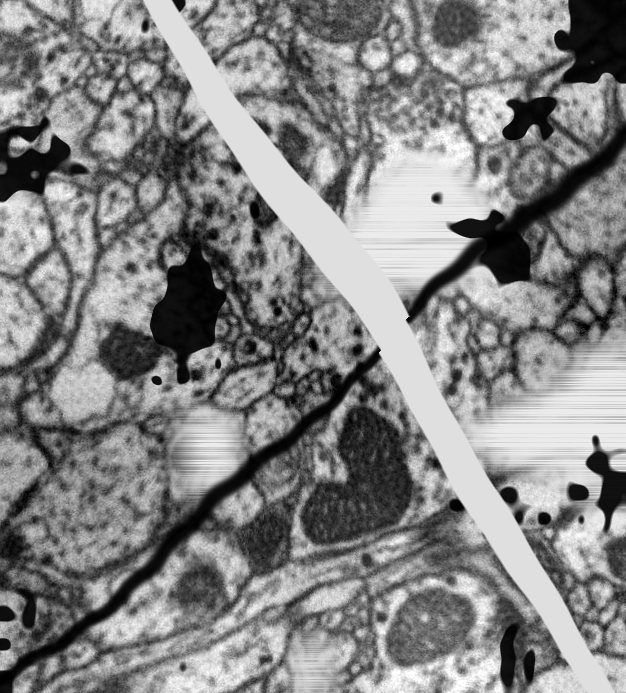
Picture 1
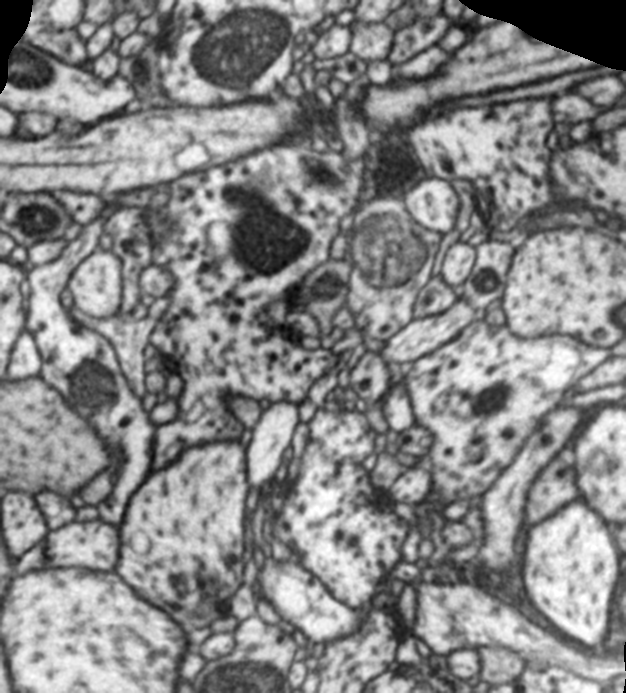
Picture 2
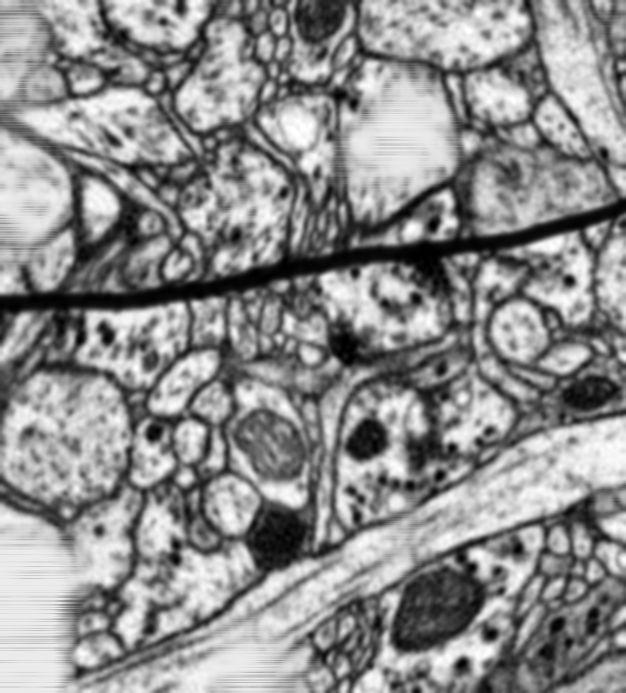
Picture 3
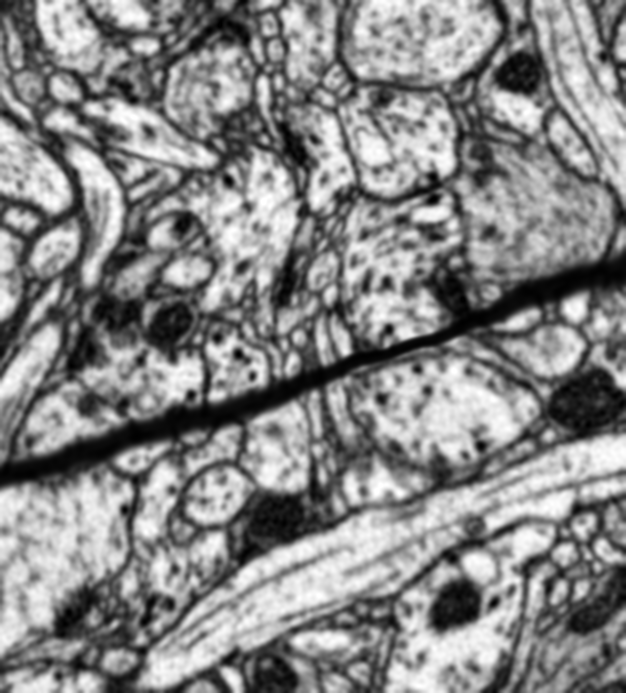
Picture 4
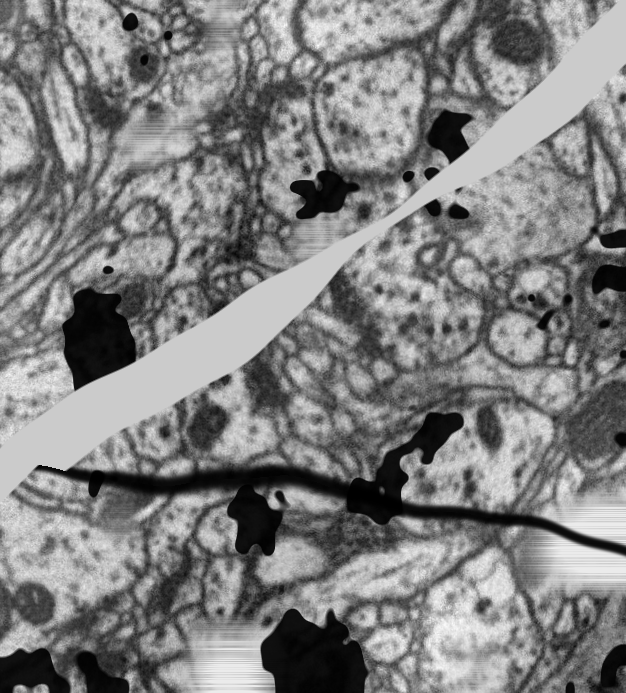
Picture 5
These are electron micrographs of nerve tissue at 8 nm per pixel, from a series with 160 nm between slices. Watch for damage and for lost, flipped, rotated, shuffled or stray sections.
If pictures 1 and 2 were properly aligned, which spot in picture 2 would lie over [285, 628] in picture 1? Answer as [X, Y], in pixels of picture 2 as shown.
[375, 88]

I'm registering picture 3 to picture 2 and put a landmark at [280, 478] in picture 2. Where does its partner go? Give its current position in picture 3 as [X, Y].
[304, 244]

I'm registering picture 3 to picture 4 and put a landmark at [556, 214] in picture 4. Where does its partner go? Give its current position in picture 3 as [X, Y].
[545, 203]

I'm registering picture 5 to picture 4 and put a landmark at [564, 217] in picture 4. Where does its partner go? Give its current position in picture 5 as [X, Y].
[568, 200]

